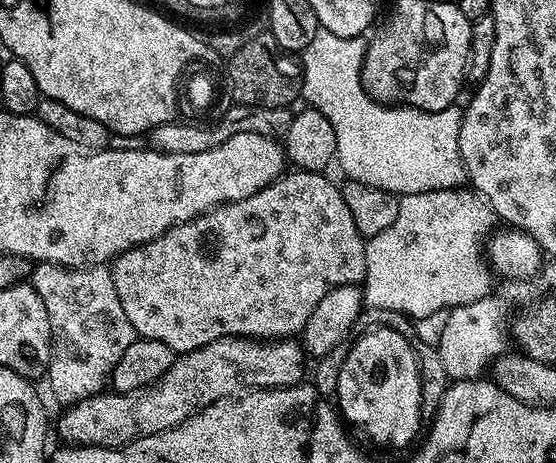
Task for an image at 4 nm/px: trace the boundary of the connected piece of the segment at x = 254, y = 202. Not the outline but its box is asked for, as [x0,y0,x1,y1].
[111,169,365,356]

